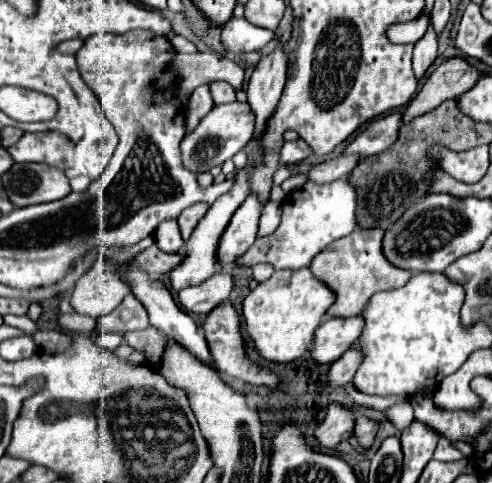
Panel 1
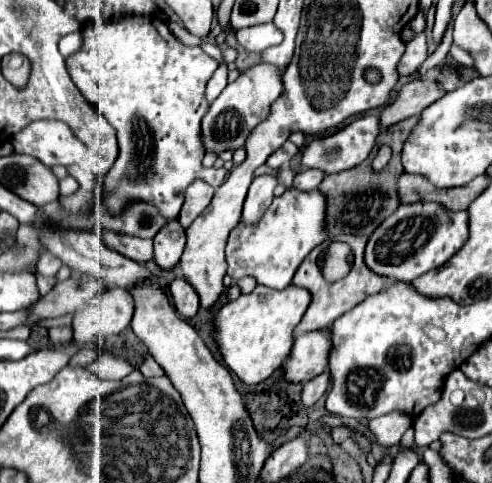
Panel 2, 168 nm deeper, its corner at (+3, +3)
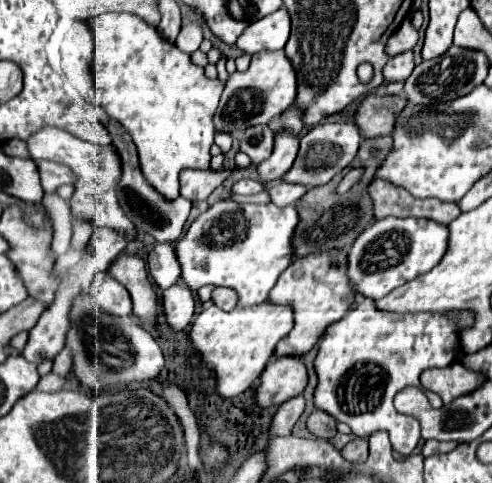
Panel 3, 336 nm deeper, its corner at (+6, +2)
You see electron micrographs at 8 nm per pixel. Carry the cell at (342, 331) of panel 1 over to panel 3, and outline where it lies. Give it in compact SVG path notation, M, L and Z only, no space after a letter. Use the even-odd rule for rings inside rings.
M302 357L270 359L270 365L262 371L258 385L254 387L254 399L260 409L270 405L282 405L284 401L300 395L308 383L308 373Z

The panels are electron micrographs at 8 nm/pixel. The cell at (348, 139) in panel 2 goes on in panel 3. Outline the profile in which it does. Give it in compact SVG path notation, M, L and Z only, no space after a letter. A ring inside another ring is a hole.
M322 123L322 125L312 127L300 139L298 157L296 157L292 169L286 175L282 175L282 181L286 181L286 183L302 183L308 189L328 183L334 175L342 173L350 165L350 161L356 157L360 139L362 139L360 131L358 131L358 127L354 123Z

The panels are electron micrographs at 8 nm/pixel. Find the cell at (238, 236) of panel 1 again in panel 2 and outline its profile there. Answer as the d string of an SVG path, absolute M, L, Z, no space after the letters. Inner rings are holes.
M259 176L251 182L245 204L243 204L243 224L255 224L265 214L265 208L269 208L273 200L273 188L277 186L275 176Z

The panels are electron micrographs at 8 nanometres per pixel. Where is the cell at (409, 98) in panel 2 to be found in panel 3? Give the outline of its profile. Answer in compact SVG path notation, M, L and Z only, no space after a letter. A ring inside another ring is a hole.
M374 93L366 95L354 113L354 123L358 129L362 129L362 135L366 139L390 135L396 115L404 109L404 105L406 101L402 97L380 97Z

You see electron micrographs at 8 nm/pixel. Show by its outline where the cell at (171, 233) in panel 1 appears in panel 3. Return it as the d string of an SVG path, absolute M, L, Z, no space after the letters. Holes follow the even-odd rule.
M156 243L148 255L148 271L154 283L164 291L170 285L176 285L180 279L180 265L174 255L172 243Z

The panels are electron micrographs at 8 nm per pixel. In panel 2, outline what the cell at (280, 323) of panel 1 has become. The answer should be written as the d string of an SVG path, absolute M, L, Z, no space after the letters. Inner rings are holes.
M295 284L283 290L257 286L253 292L241 294L237 300L225 304L215 316L217 344L225 364L245 384L263 382L287 360L293 346L293 330L301 322L309 304L311 292Z

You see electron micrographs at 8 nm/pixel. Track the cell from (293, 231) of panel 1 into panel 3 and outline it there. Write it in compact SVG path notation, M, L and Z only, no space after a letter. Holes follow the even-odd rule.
M230 199L214 203L208 211L198 215L188 227L186 235L174 243L174 253L182 269L182 281L190 291L196 291L204 285L230 287L238 295L236 307L250 307L266 301L270 289L278 281L278 275L292 261L292 233L298 223L298 213L294 205L276 207L268 205L252 205L252 203L234 203Z

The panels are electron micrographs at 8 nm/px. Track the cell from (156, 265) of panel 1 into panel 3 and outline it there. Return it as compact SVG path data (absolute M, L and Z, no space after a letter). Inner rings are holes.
M44 127L34 137L28 139L28 151L30 151L30 157L34 161L48 159L54 163L62 163L74 171L74 175L76 175L74 189L76 191L70 199L70 207L72 207L72 213L76 217L90 219L94 223L94 227L110 227L110 229L118 229L122 233L136 235L132 221L126 217L126 213L122 213L122 207L118 205L116 187L120 181L122 165L118 161L118 153L114 153L112 143L98 147L98 145L92 145L88 141L80 141L62 129Z

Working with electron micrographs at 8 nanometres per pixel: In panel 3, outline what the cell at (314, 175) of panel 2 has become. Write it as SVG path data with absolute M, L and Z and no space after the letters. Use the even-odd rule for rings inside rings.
M278 183L272 189L268 189L270 193L270 201L278 207L286 207L286 205L294 205L304 193L306 187L304 185L294 185L294 183Z

